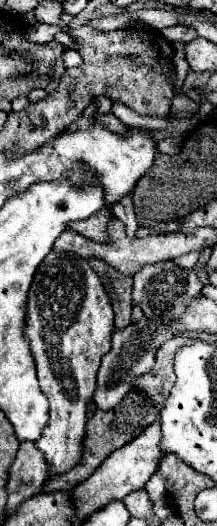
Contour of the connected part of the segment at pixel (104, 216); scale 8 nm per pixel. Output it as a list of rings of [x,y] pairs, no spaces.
[[[104,207],[102,213],[96,213],[84,221],[76,221],[76,225],[68,225],[68,229],[74,229],[80,235],[94,239],[94,241],[106,241],[106,225],[110,217],[112,217],[110,207]]]

